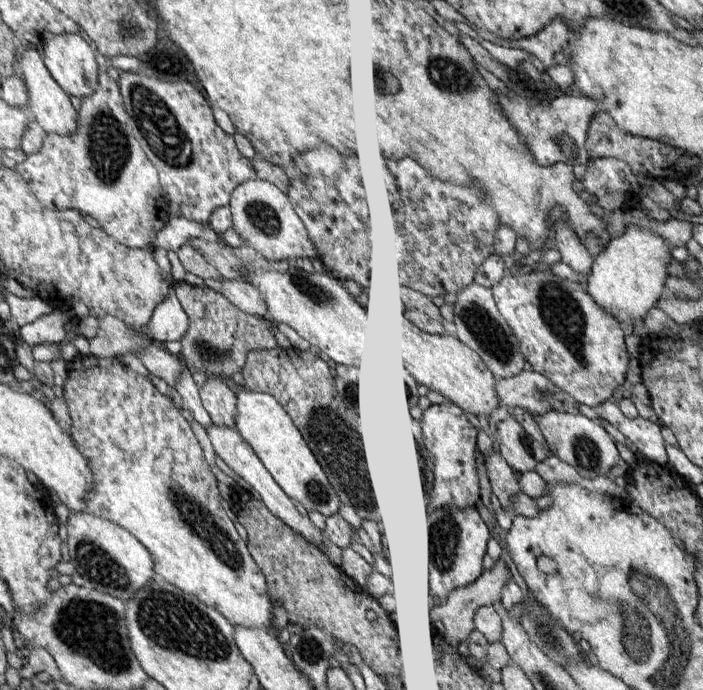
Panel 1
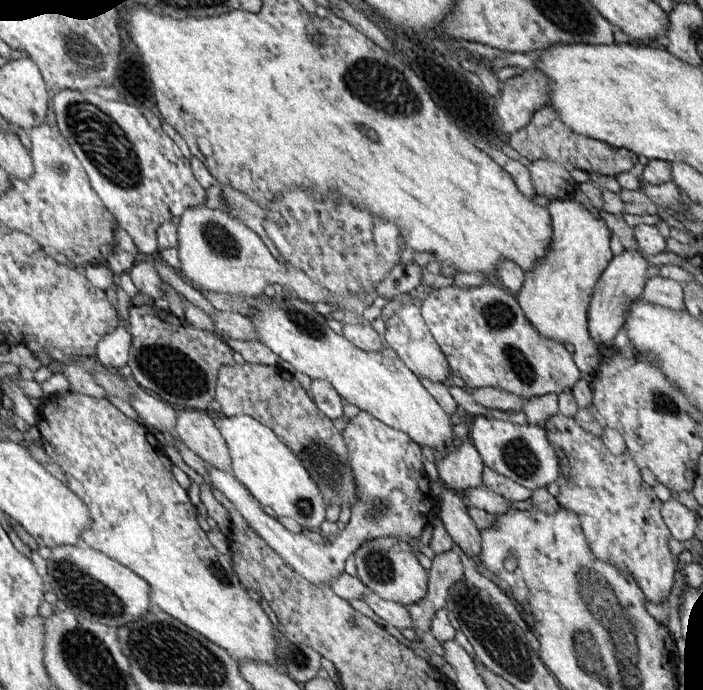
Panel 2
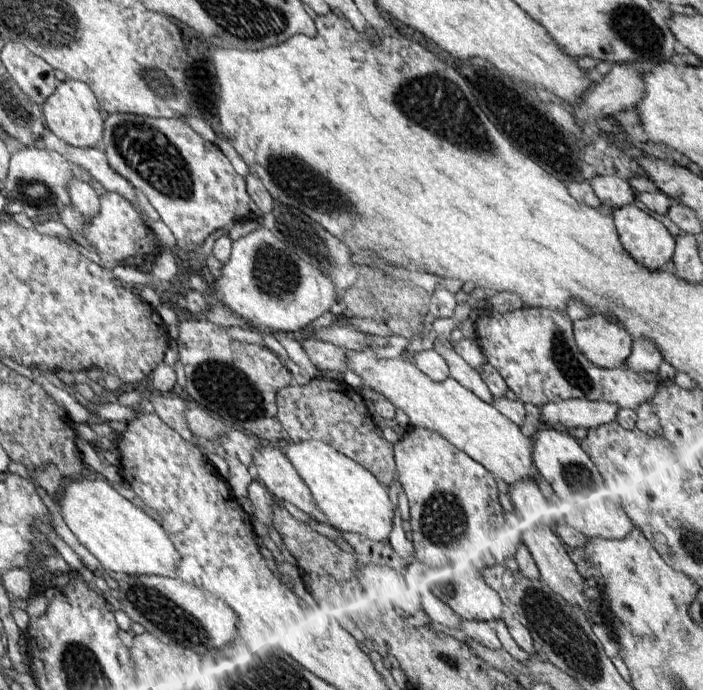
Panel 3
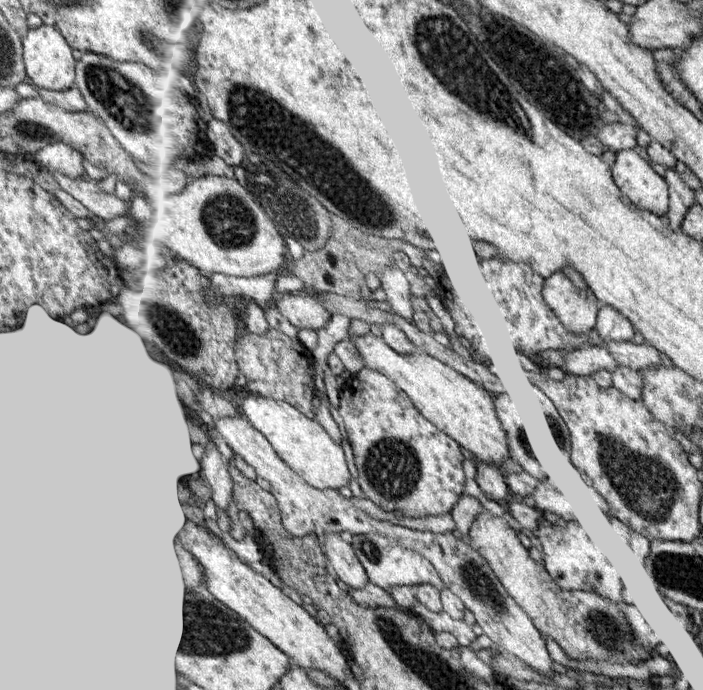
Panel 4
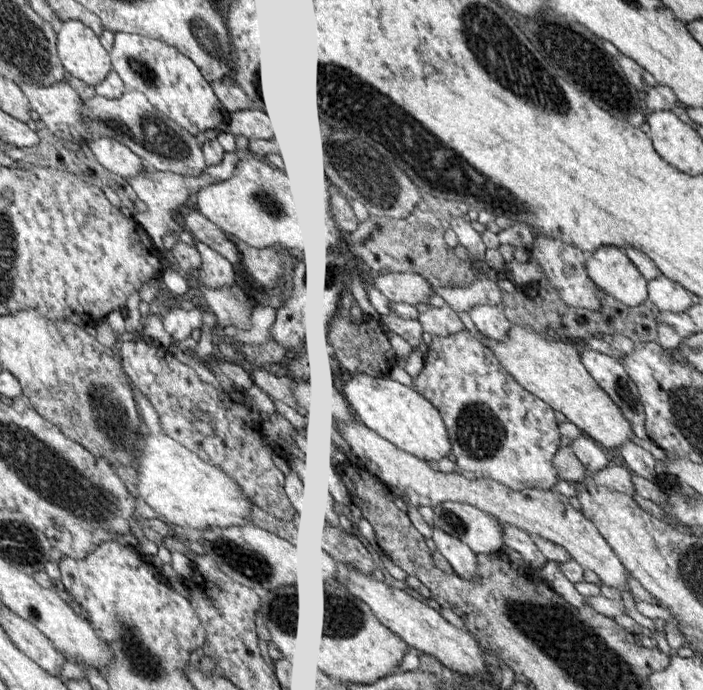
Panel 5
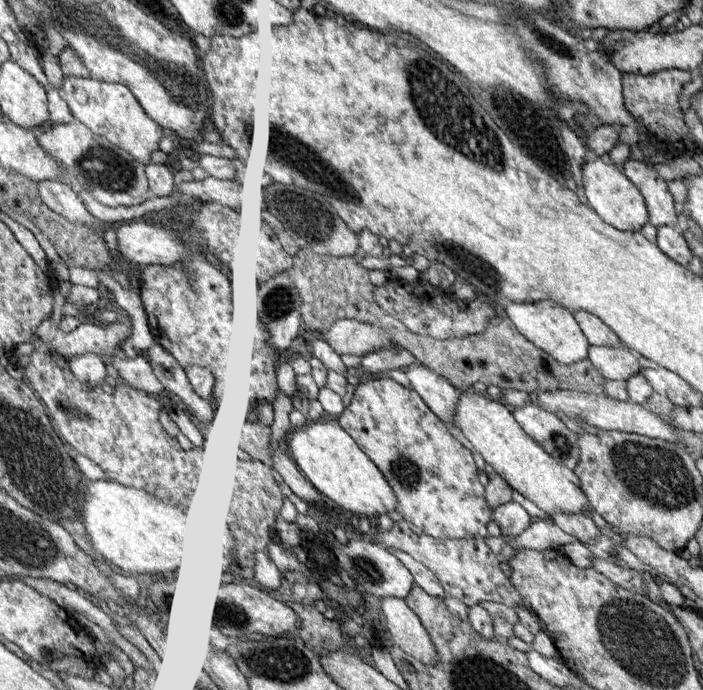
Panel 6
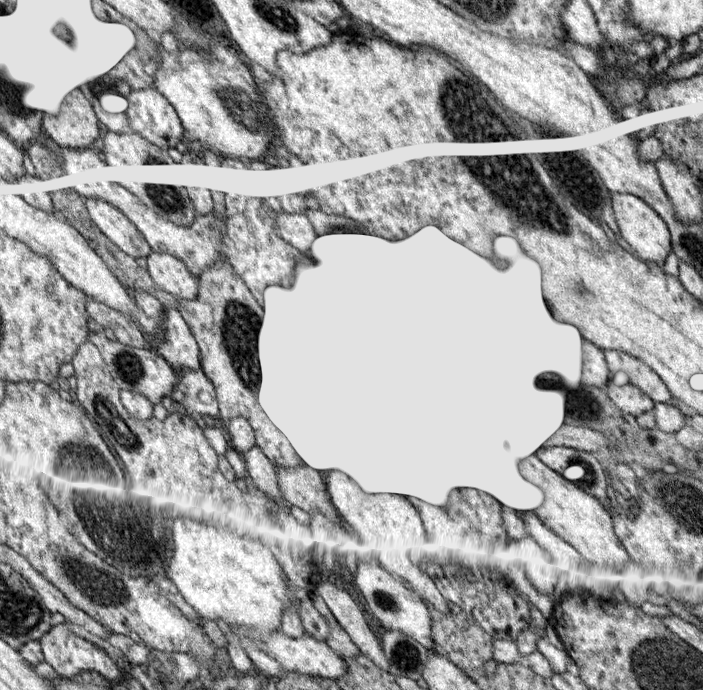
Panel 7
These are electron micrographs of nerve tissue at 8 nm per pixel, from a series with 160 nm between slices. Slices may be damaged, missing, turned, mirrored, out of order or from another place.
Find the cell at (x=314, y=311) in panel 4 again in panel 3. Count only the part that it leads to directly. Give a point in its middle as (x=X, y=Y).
(x=325, y=355)

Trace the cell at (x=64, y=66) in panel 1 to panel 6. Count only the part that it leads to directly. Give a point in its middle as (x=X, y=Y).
(x=23, y=101)

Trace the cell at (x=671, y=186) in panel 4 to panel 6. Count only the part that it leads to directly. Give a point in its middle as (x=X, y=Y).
(x=660, y=204)

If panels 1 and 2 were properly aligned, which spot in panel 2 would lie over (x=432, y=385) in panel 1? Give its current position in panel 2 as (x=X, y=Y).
(x=358, y=394)

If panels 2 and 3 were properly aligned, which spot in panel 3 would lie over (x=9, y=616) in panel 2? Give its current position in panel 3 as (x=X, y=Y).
(x=67, y=634)

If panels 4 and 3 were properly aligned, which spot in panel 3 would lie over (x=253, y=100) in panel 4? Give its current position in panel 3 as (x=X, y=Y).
(x=290, y=156)

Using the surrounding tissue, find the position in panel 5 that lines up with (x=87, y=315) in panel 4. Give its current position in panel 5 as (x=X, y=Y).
(x=141, y=296)

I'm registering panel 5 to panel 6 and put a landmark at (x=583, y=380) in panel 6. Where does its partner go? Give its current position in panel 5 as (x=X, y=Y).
(x=652, y=329)

